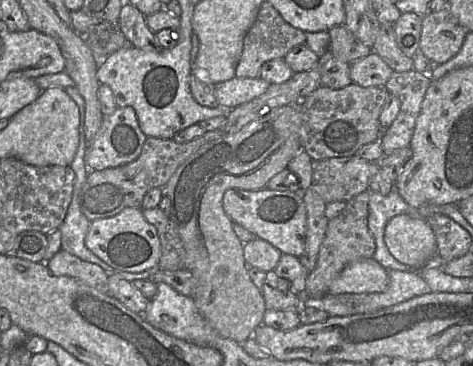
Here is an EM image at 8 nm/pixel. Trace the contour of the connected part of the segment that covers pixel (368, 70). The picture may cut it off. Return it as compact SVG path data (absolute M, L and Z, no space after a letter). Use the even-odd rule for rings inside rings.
M376 53L350 64L352 82L362 87L384 86L391 78L393 70Z

